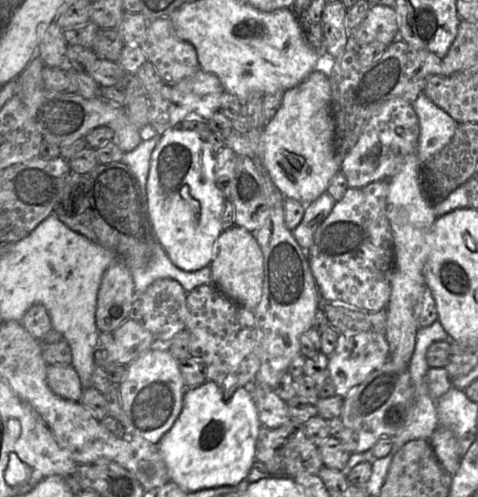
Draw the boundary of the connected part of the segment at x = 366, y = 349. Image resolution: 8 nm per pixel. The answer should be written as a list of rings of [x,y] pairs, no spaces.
[[[355,330],[339,332],[336,347],[329,356],[327,365],[327,371],[335,386],[335,394],[345,398],[371,372],[379,369],[389,358],[389,345],[384,334]]]

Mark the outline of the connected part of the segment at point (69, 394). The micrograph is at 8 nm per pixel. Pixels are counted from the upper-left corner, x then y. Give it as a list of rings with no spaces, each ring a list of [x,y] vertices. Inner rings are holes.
[[[71,364],[48,365],[47,384],[54,394],[70,401],[80,401],[84,392],[79,375]]]

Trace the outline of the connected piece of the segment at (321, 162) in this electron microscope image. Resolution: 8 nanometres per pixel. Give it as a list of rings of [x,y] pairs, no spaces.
[[[313,71],[300,84],[284,92],[279,109],[261,131],[261,143],[263,165],[285,197],[309,204],[326,192],[331,178],[340,170],[341,158],[335,148],[330,79],[323,71]]]

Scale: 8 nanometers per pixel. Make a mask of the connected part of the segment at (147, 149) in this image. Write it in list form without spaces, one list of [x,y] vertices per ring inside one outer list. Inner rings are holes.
[[[157,135],[156,137],[142,140],[134,150],[125,152],[122,157],[122,162],[125,163],[134,174],[145,200],[147,200],[146,185],[150,169],[150,159],[160,136],[161,135]]]

